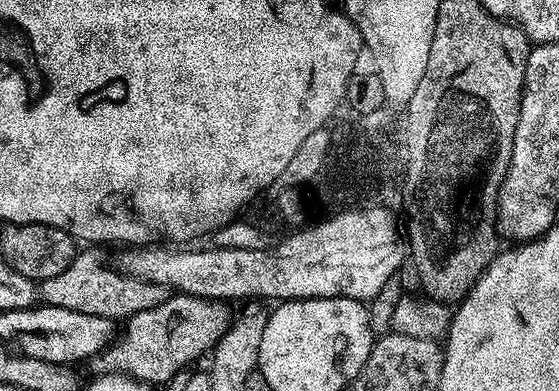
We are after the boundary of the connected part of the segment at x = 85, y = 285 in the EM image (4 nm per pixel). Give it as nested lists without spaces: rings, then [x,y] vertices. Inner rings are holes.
[[[77,251],[74,262],[70,262],[70,266],[62,270],[62,274],[43,281],[38,288],[43,303],[66,310],[78,310],[78,314],[98,314],[102,318],[110,318],[113,322],[123,322],[142,310],[158,307],[163,300],[168,299],[169,289],[133,276],[125,276],[123,271],[104,264],[103,258],[96,252],[99,251]]]

